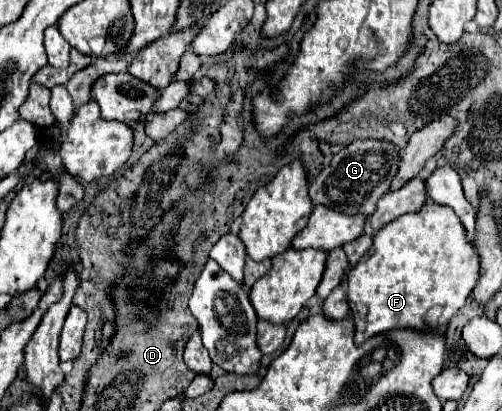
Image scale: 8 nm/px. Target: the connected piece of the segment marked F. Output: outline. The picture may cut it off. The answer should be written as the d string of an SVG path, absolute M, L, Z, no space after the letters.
M428 200L418 214L406 214L380 228L370 250L346 276L348 306L356 324L356 344L396 328L440 332L466 304L478 284L480 258L466 242L458 216Z

